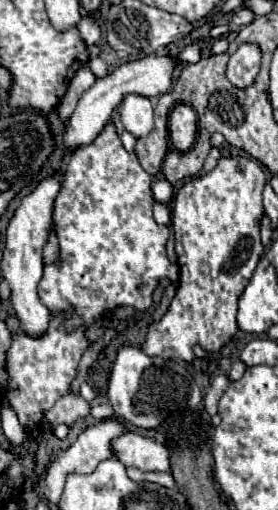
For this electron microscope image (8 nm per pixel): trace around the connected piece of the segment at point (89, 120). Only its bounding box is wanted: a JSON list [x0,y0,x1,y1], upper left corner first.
[63,52,183,148]

